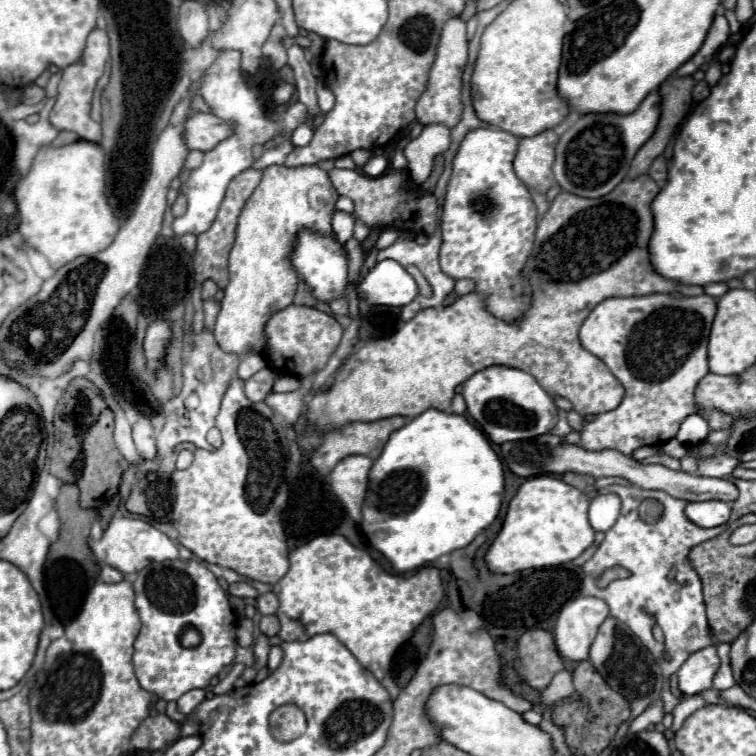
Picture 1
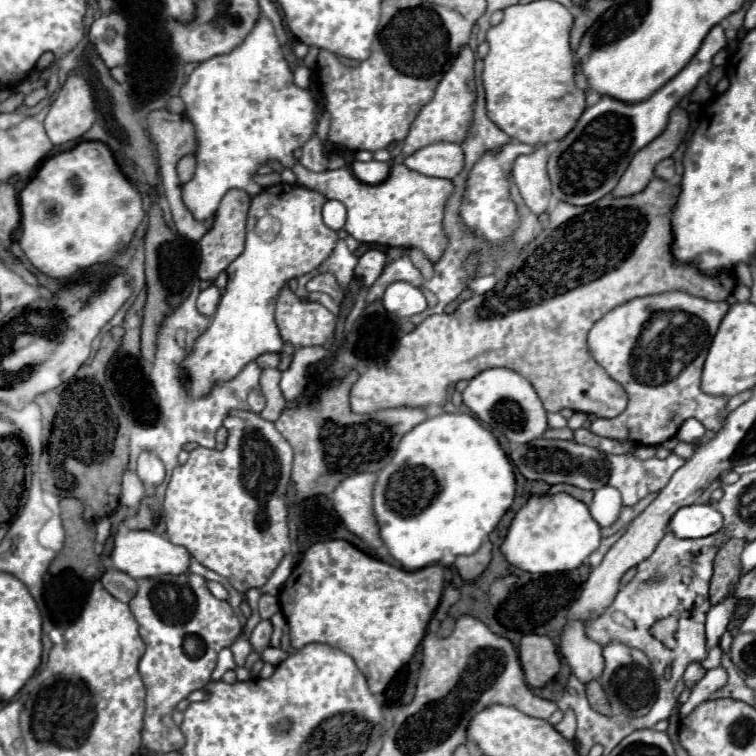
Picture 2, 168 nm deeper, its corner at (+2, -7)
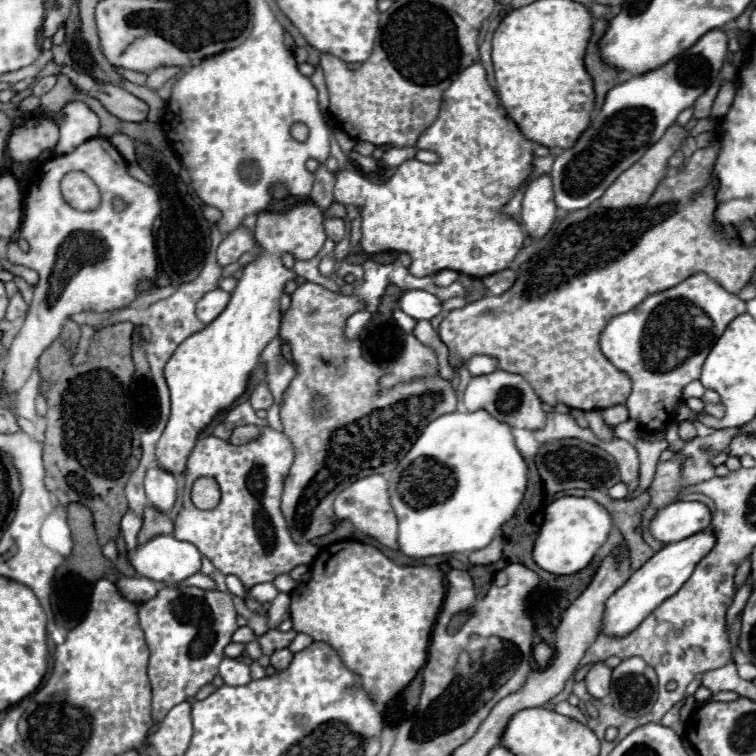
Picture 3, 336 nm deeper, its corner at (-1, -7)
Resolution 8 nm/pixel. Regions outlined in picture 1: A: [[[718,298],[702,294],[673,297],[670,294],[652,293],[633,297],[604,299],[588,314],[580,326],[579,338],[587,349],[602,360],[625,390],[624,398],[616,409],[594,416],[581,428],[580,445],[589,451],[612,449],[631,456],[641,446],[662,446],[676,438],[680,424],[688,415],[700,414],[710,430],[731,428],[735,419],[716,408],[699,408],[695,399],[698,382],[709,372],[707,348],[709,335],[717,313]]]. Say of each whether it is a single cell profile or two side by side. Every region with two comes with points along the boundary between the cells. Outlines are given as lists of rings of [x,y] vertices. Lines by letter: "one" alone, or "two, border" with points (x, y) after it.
A: one

